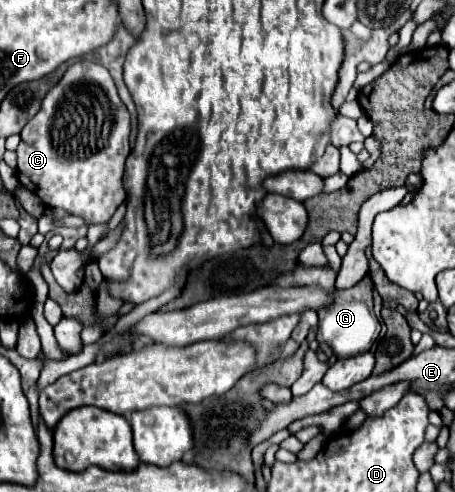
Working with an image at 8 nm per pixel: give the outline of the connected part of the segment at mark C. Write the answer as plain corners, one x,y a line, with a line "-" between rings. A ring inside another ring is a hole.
76,62
50,88
38,114
20,132
18,180
50,208
66,208
90,224
108,222
124,202
124,162
130,154
130,114
118,98
110,72
98,62
-
56,120
56,146
54,146

